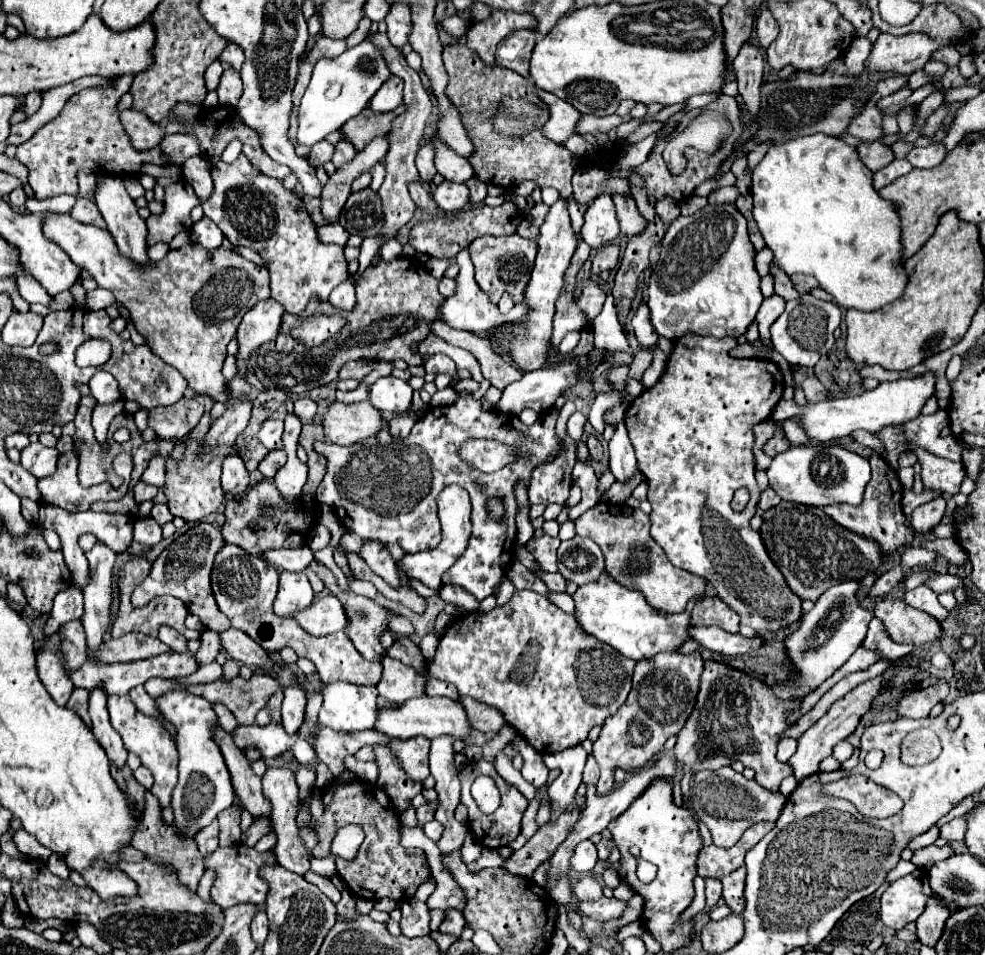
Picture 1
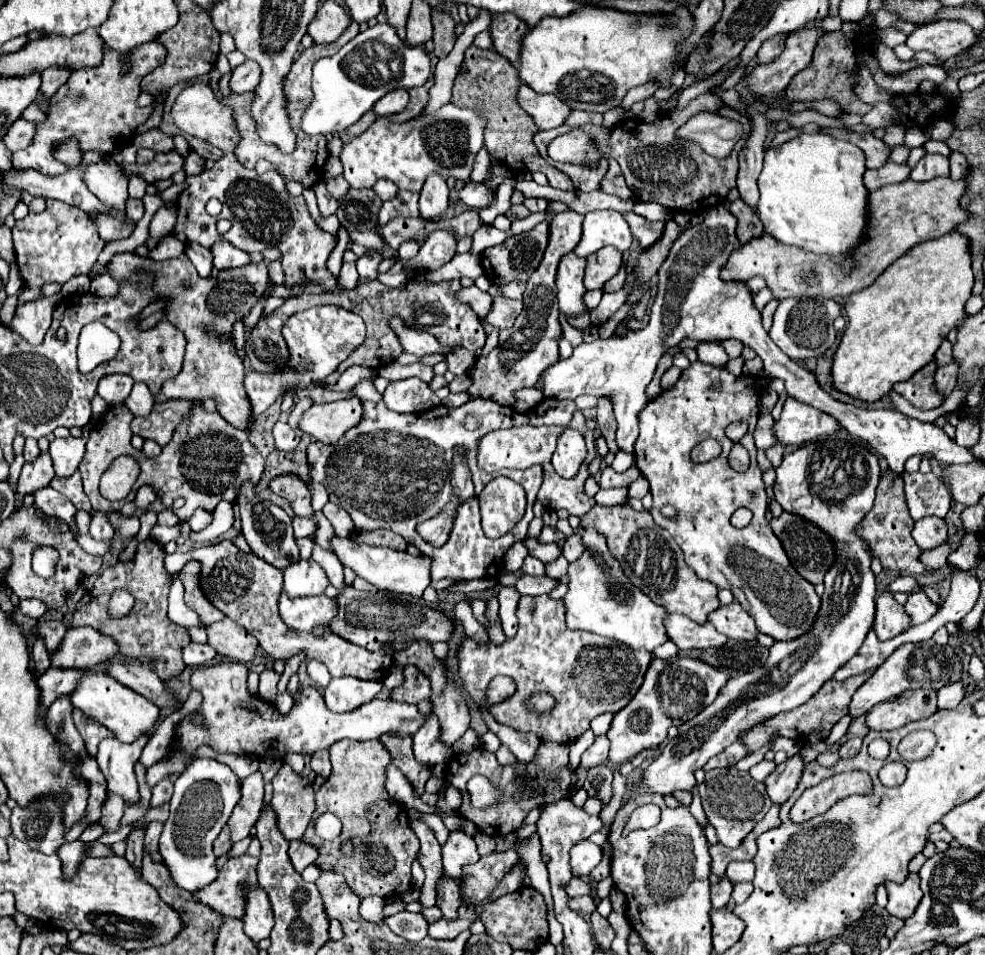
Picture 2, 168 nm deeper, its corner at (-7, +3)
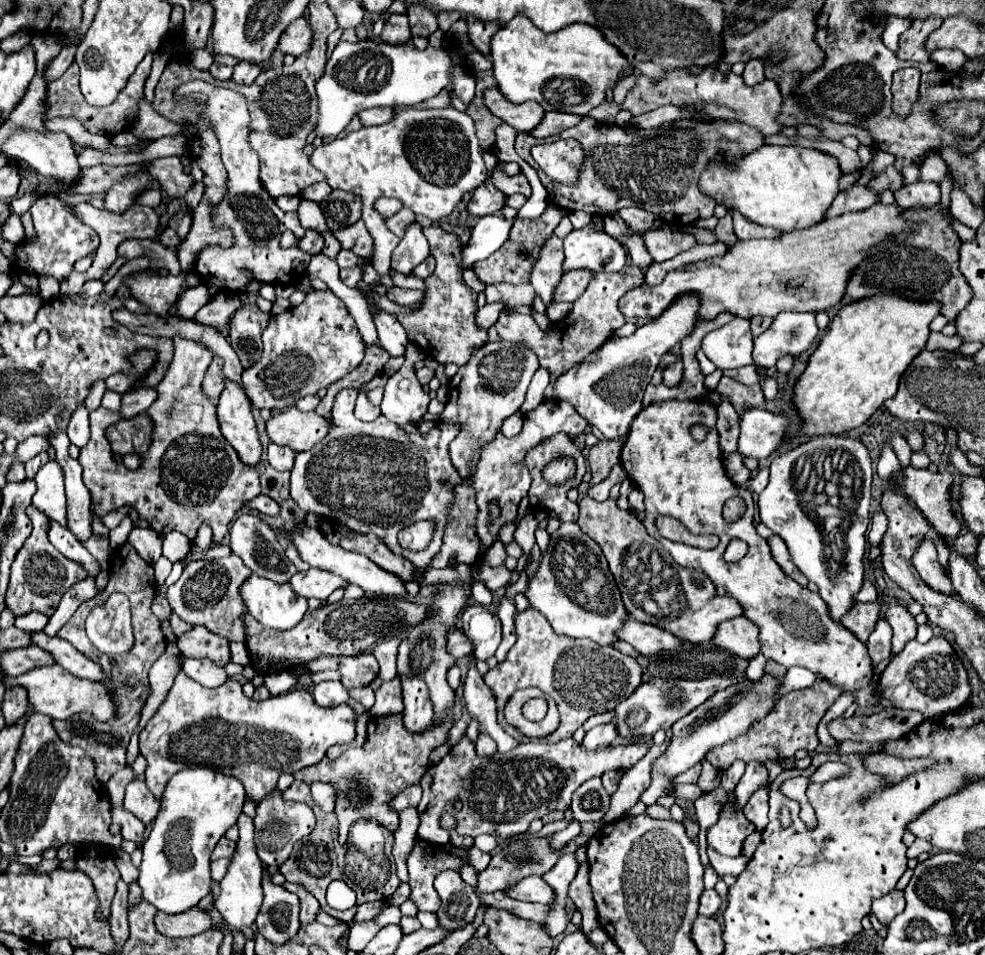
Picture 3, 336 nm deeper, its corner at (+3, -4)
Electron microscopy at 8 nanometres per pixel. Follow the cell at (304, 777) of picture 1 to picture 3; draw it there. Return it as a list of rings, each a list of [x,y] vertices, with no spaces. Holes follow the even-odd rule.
[[[275,788],[257,806],[257,814],[255,814],[257,856],[261,858],[261,862],[265,862],[269,866],[281,866],[289,858],[293,846],[299,840],[303,840],[307,834],[311,834],[313,828],[315,828],[315,814],[313,814],[313,810],[307,804],[283,800],[283,792],[279,788]]]

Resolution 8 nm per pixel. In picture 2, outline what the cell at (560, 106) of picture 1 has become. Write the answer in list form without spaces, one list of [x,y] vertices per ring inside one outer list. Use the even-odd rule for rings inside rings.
[[[527,85],[519,87],[517,101],[519,101],[519,107],[523,107],[525,113],[529,113],[529,117],[535,121],[539,129],[553,129],[563,125],[565,117],[571,111],[555,95],[539,95]]]

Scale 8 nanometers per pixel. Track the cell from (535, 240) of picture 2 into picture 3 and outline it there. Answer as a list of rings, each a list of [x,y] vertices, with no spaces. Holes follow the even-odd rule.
[[[549,206],[541,214],[541,218],[535,218],[535,220],[517,218],[515,224],[513,224],[513,228],[511,228],[511,234],[509,234],[507,242],[497,252],[493,252],[487,260],[481,260],[481,262],[473,264],[473,270],[475,270],[477,278],[481,282],[485,282],[485,284],[497,284],[497,282],[525,284],[525,282],[529,282],[529,274],[533,270],[533,264],[537,262],[541,246],[553,234],[553,230],[557,228],[559,220],[561,220],[561,210],[557,206]]]

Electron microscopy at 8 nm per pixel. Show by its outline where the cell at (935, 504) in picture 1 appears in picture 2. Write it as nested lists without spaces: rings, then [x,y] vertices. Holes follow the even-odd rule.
[[[939,517],[919,519],[913,529],[913,539],[921,547],[921,551],[935,549],[947,541],[947,525]]]

